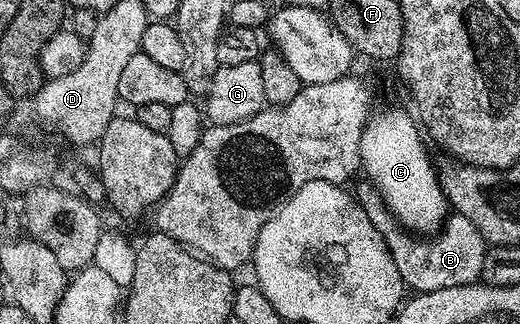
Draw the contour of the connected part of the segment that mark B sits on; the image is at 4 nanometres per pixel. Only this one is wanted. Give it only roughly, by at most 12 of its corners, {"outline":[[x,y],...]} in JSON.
{"outline":[[374,183],[353,194],[412,292],[480,282],[489,246],[469,217],[401,229]]}

